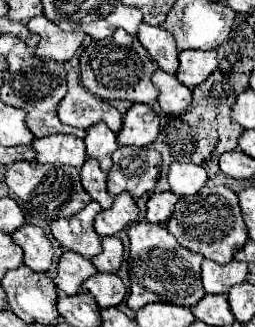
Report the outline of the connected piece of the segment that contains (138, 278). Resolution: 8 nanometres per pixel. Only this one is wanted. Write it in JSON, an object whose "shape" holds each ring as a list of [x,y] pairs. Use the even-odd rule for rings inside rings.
{"shape":[[[134,223],[128,229],[130,237],[130,297],[128,297],[128,307],[138,311],[148,303],[174,303],[182,307],[192,307],[200,301],[200,263],[202,255],[192,253],[188,249],[182,249],[182,245],[168,233],[166,227],[162,225],[152,225],[152,223]],[[152,261],[160,261],[152,265]],[[142,263],[142,267],[138,267]]]}

